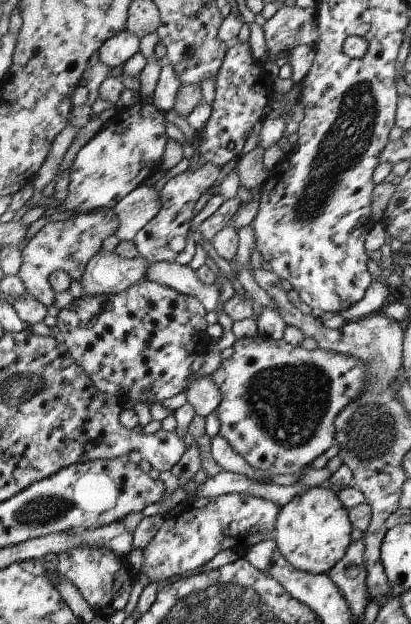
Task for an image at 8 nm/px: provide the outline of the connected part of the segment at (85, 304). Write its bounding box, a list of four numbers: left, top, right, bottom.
[55,279,212,403]

